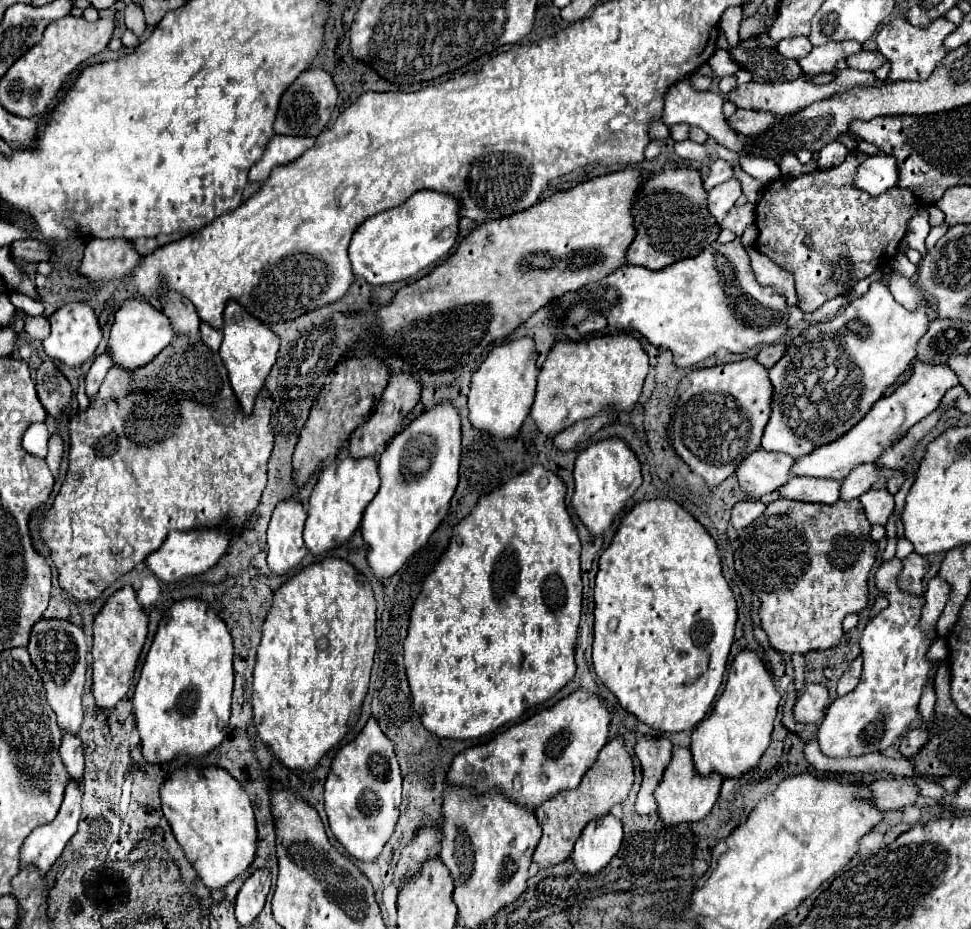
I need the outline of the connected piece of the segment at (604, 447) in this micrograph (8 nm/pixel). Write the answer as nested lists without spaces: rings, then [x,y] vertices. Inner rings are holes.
[[[617,438],[591,444],[587,450],[579,452],[573,474],[575,474],[575,494],[571,502],[579,520],[593,536],[601,536],[605,534],[605,530],[611,528],[611,524],[625,510],[629,498],[641,486],[639,460],[627,448],[627,444]]]

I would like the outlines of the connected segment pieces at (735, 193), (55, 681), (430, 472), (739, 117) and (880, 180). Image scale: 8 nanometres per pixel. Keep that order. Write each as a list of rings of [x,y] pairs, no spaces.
[[[731,178],[707,192],[707,210],[713,214],[719,226],[725,220],[727,212],[735,206],[739,196],[741,196],[741,184],[737,178]]]
[[[39,620],[31,630],[29,654],[35,668],[41,674],[41,680],[47,690],[47,702],[51,710],[57,714],[59,728],[63,732],[77,736],[83,720],[81,692],[83,692],[85,670],[87,670],[87,660],[85,660],[87,644],[85,644],[83,630],[65,620]]]
[[[449,402],[425,410],[387,444],[379,458],[381,488],[363,512],[361,522],[367,562],[381,584],[397,574],[397,570],[401,570],[405,562],[427,544],[429,536],[447,516],[459,480],[459,460],[461,422],[459,412]]]
[[[737,110],[731,118],[727,118],[727,126],[735,130],[737,134],[761,134],[767,128],[771,128],[775,122],[779,122],[777,116],[765,114],[765,112],[749,112],[749,110]]]
[[[869,156],[859,168],[855,170],[855,188],[877,196],[897,184],[897,164],[893,156]]]

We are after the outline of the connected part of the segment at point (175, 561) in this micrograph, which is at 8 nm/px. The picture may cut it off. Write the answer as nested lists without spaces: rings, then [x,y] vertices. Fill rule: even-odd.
[[[211,528],[211,530],[189,530],[189,532],[171,532],[167,536],[167,540],[163,542],[163,546],[155,552],[151,552],[145,558],[145,564],[149,566],[149,570],[165,584],[171,582],[179,582],[183,578],[201,574],[205,570],[209,570],[213,564],[217,564],[217,560],[225,554],[227,546],[229,546],[229,538],[227,532],[219,532],[221,528]]]

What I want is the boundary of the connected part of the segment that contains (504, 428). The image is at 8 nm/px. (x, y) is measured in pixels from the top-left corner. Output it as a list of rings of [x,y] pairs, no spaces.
[[[531,338],[511,340],[503,346],[495,346],[485,362],[477,368],[471,378],[471,392],[469,392],[469,420],[475,430],[487,432],[493,438],[507,440],[515,438],[531,412],[531,404],[535,400],[535,386],[537,386],[537,354],[535,344]]]

